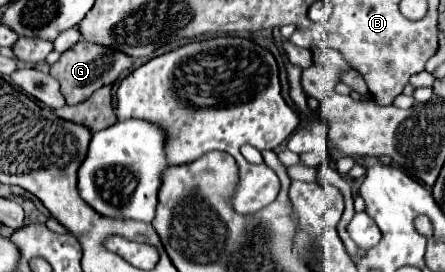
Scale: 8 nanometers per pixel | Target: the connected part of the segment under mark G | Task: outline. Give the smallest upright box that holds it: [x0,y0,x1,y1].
[50,41,132,105]

